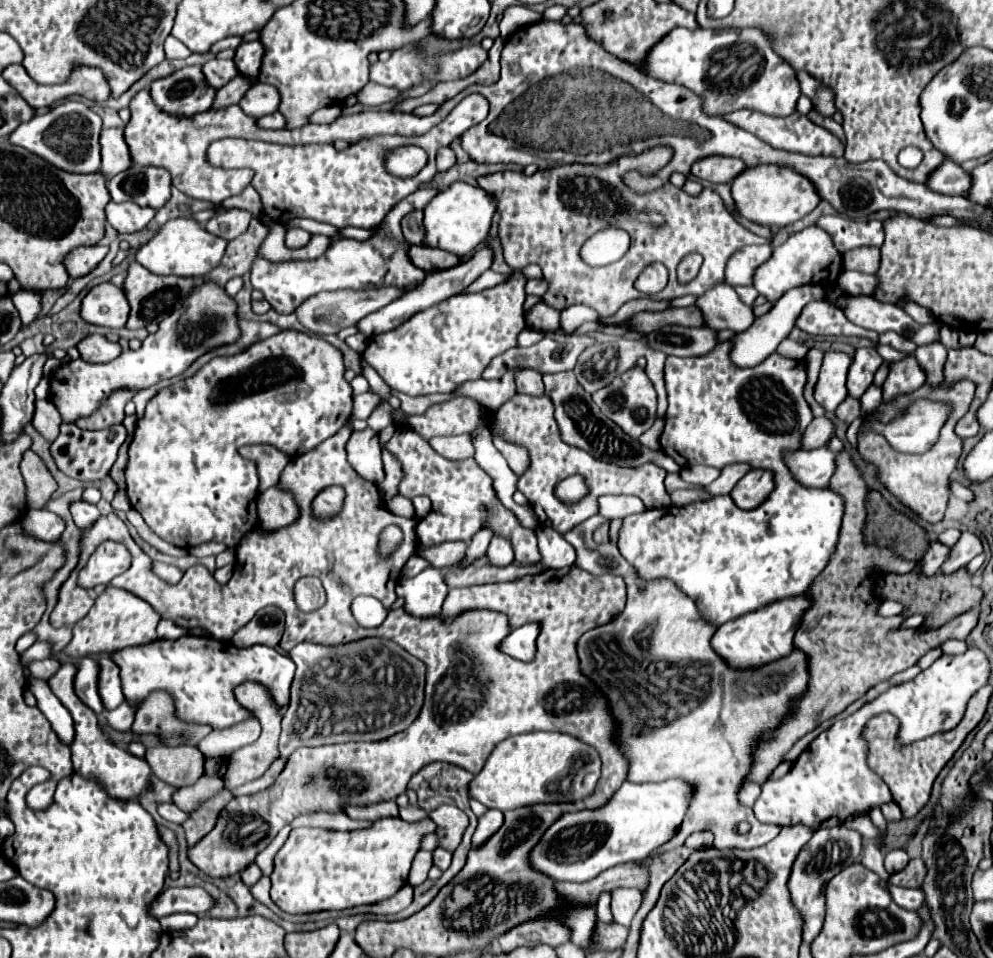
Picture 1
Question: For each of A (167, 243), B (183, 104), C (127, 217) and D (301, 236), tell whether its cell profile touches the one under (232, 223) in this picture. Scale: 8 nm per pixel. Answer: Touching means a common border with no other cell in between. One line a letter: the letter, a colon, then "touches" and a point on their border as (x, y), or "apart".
A: touches (214, 234)
B: apart
C: apart
D: apart

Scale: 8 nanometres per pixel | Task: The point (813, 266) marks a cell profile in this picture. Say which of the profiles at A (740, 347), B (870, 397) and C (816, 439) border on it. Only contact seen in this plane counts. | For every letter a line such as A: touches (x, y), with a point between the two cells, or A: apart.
A: touches (798, 286)
B: apart
C: apart

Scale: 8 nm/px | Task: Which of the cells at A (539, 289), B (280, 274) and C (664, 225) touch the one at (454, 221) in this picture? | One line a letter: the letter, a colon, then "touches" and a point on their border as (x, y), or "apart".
A: apart
B: touches (430, 200)
C: touches (489, 195)

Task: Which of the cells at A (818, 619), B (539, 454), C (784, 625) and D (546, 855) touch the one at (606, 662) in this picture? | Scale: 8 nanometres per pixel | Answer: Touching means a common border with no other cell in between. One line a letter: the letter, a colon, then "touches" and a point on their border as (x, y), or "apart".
A: touches (808, 677)
B: touches (580, 523)
C: touches (745, 669)
D: touches (684, 812)

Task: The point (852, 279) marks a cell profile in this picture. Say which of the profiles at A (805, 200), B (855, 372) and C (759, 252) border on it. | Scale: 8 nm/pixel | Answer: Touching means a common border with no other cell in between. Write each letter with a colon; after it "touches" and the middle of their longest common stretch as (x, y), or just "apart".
A: apart
B: apart
C: apart

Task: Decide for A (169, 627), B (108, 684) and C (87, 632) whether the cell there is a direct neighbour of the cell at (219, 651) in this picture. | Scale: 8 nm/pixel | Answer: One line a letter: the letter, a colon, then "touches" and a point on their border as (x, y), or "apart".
A: touches (173, 638)
B: touches (119, 676)
C: touches (134, 644)

